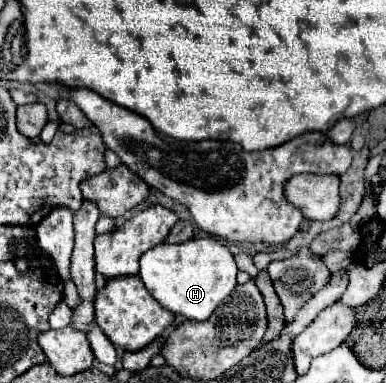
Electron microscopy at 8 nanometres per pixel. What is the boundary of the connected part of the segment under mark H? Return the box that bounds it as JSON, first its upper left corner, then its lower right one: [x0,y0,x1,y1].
[139,237,237,319]

